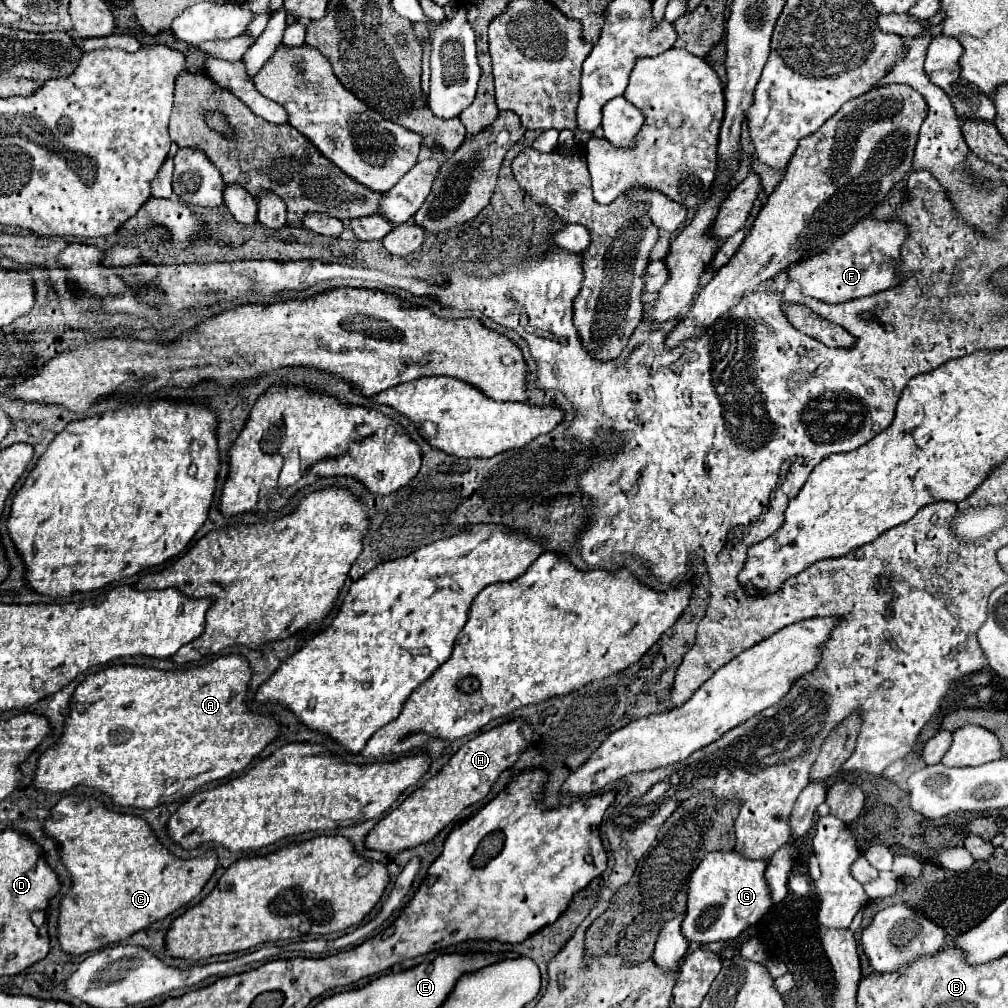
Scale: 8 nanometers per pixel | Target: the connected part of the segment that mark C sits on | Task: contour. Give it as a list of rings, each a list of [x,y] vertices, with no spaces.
[[[64,796],[50,810],[44,828],[54,840],[60,842],[62,860],[72,874],[72,888],[60,904],[58,938],[62,950],[76,956],[104,948],[106,944],[120,942],[132,936],[134,932],[144,930],[152,922],[166,918],[180,906],[188,904],[194,896],[198,896],[218,866],[218,856],[214,850],[208,850],[202,856],[188,860],[176,858],[168,848],[164,848],[156,840],[152,826],[144,818],[114,812],[92,796]]]

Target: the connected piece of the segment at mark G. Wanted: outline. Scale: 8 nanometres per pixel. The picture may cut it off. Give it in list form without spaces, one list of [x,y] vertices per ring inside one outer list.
[[[710,852],[696,866],[688,884],[688,910],[682,936],[688,942],[708,944],[732,940],[756,924],[772,906],[772,892],[764,878],[766,860],[746,860],[738,852]]]

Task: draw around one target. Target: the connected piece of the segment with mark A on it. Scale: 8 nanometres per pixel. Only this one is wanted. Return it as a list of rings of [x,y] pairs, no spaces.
[[[238,654],[220,656],[220,658],[216,658],[214,662],[210,662],[206,666],[196,666],[196,668],[188,668],[188,670],[158,670],[158,668],[148,668],[148,666],[138,666],[138,664],[106,666],[104,670],[86,676],[86,680],[78,684],[78,688],[74,692],[74,702],[80,708],[70,708],[70,716],[66,720],[62,738],[40,756],[38,772],[36,772],[36,778],[34,778],[34,786],[44,790],[44,792],[64,792],[64,790],[70,790],[72,786],[86,784],[86,786],[94,786],[94,788],[110,794],[112,800],[118,806],[156,808],[160,804],[176,802],[176,800],[182,800],[182,798],[190,796],[188,792],[196,790],[198,786],[204,786],[208,782],[226,778],[232,772],[244,770],[252,762],[252,758],[256,754],[260,754],[280,732],[280,722],[272,714],[256,714],[256,712],[252,712],[248,708],[246,696],[248,696],[248,690],[250,690],[250,678],[252,678],[250,664],[248,664],[248,660],[244,656],[238,656]]]

